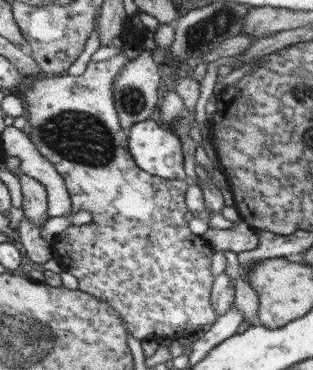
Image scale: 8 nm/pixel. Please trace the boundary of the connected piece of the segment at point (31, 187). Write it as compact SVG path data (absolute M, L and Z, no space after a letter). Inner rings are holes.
M19 172L17 175L20 191L22 194L21 210L23 218L29 220L33 226L41 229L47 216L46 212L46 190L41 182L37 182L35 178Z

